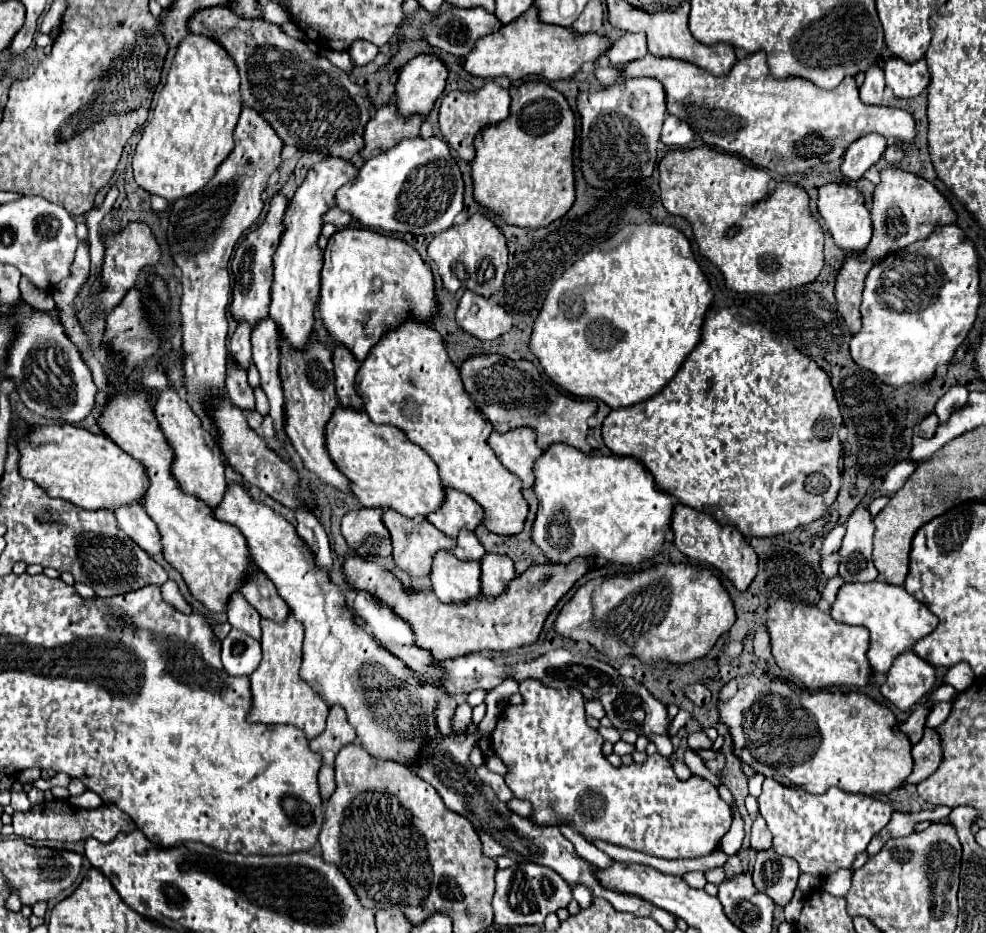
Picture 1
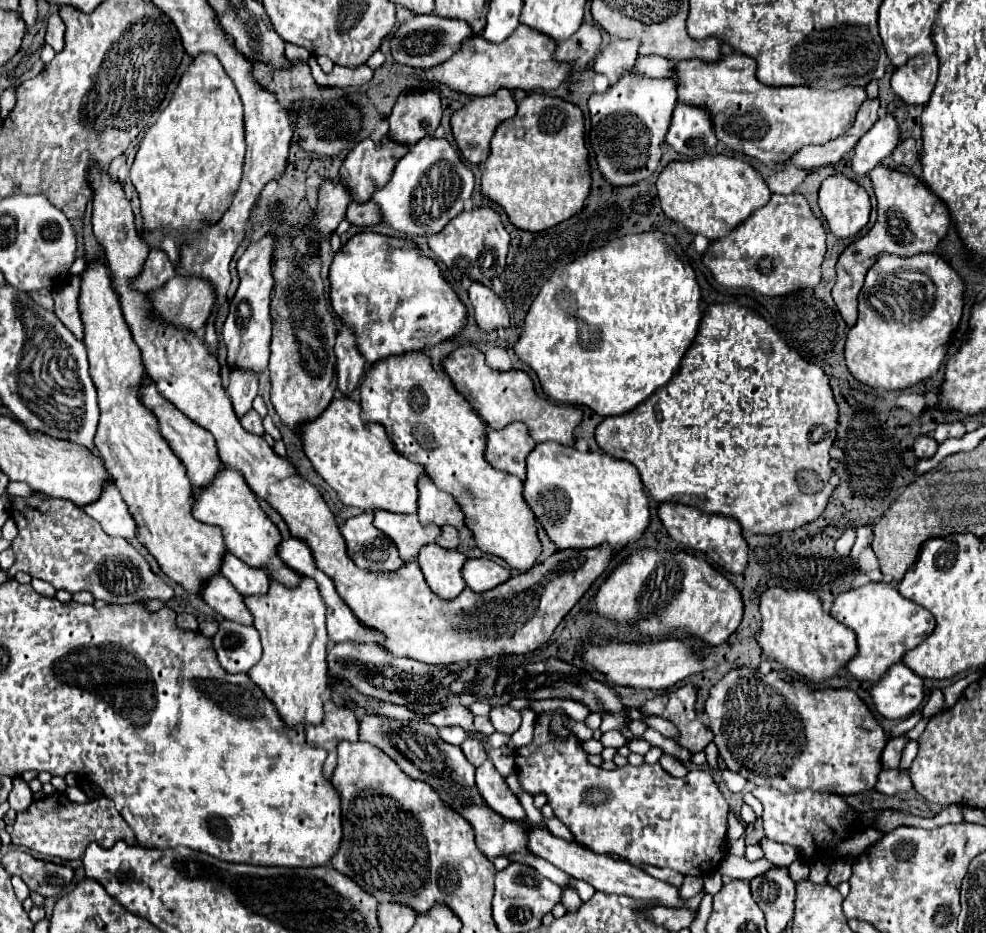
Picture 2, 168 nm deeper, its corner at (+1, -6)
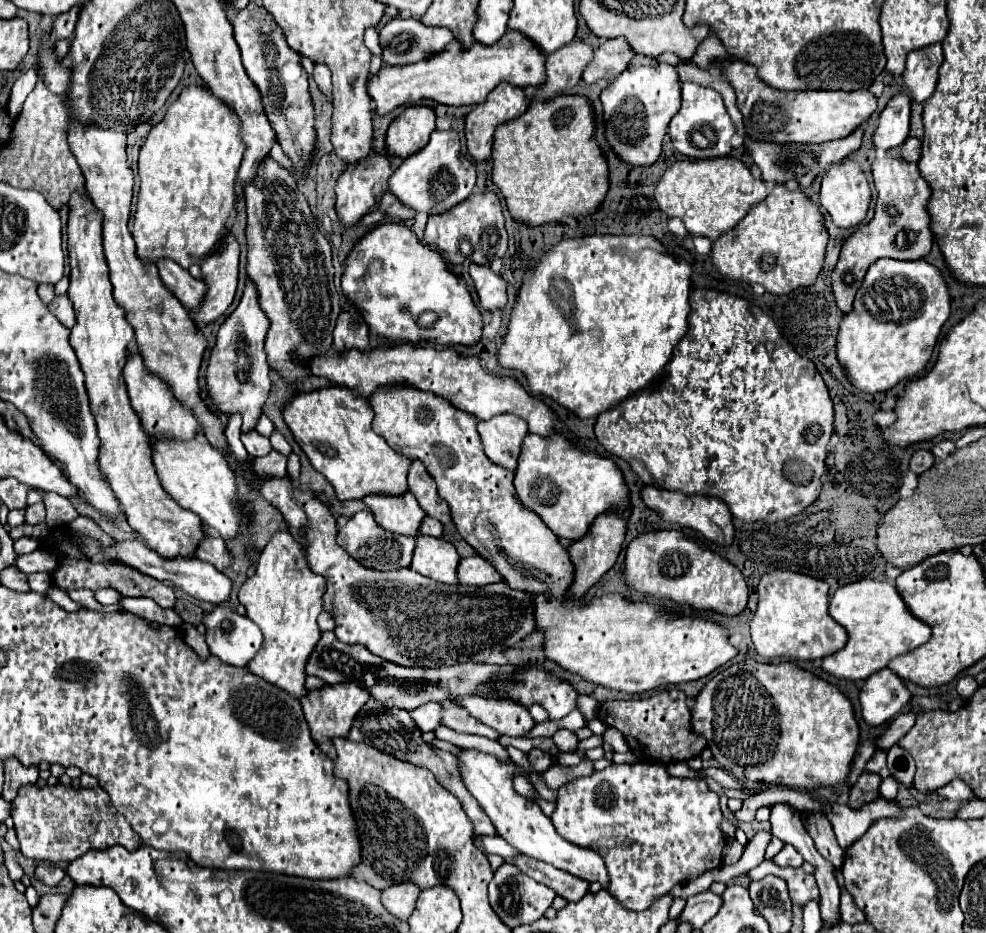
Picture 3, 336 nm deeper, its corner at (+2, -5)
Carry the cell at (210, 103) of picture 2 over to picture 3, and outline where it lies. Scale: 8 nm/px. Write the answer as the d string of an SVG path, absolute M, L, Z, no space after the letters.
M196 85L186 87L180 97L170 105L166 117L152 127L140 149L140 195L132 227L138 259L146 263L172 259L184 269L194 263L202 265L202 259L216 251L216 245L220 245L222 237L230 231L228 221L236 203L234 181L242 163L242 155L244 143L240 139L240 121L234 111L226 107L220 99L216 99L210 91Z

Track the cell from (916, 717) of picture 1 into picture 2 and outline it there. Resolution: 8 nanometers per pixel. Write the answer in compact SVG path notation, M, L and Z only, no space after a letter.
M897 736L897 738L891 738L883 750L883 756L881 756L881 762L883 762L883 768L897 768L899 762L901 762L901 754L903 754L903 748L907 746L907 738L905 736Z

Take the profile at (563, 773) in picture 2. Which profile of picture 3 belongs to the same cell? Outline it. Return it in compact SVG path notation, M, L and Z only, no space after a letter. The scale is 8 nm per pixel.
M634 763L608 765L590 777L574 779L558 789L556 811L552 823L556 831L570 843L594 849L606 863L610 895L632 911L644 911L654 899L670 893L678 883L700 877L722 863L722 849L726 845L722 833L722 811L718 795L708 789L702 779L678 779L666 773L662 763Z

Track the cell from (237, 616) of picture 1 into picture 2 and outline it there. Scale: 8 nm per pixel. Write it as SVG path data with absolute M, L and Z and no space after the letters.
M225 576L211 578L205 590L201 592L201 598L209 606L213 606L213 610L219 612L223 618L235 620L237 624L253 624L253 616L247 610L243 596L239 596L239 592Z

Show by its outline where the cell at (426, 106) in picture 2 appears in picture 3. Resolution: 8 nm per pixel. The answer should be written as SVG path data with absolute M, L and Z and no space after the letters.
M408 107L392 121L386 133L386 149L390 157L406 159L418 153L436 129L436 115L430 107Z

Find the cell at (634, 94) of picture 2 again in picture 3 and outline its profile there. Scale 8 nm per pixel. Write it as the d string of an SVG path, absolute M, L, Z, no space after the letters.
M634 59L618 79L614 79L600 95L606 121L606 139L614 153L630 165L652 165L660 151L670 119L680 109L678 71L668 63Z

